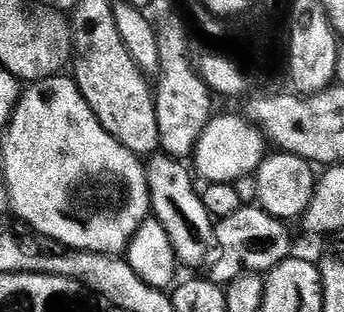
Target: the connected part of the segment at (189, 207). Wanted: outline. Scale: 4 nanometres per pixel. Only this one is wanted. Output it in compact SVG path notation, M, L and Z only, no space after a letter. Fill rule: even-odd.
M161 152L149 155L145 167L150 209L153 217L164 228L164 232L168 232L168 240L172 240L174 255L178 257L183 267L202 265L205 267L216 242L216 229L214 230L216 222L210 217L208 208L204 208L202 195L196 186L194 190L196 178L191 167L185 161ZM206 257L208 257L207 262Z

